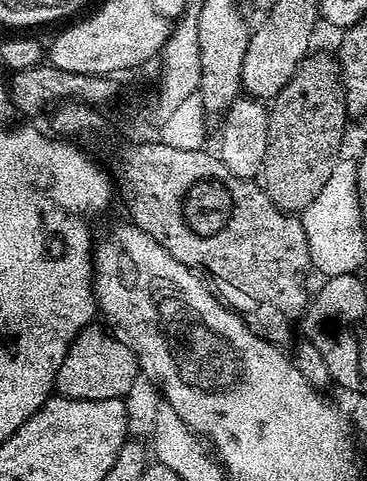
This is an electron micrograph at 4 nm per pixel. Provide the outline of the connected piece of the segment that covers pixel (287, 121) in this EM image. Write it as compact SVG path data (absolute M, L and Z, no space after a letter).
M316 52L306 56L291 80L271 100L268 111L267 156L263 156L259 185L280 210L300 212L319 196L331 177L331 168L342 157L347 111L336 57Z

